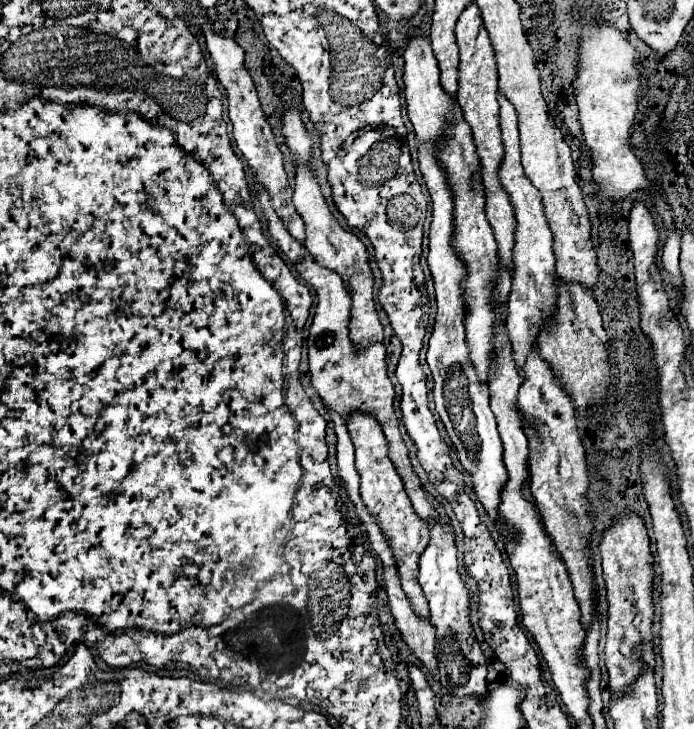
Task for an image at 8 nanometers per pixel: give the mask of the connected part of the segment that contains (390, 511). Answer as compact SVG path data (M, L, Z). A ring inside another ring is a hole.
M351 413L351 417L347 419L347 427L349 427L349 435L351 441L355 445L355 455L357 455L357 471L361 475L361 499L367 505L369 513L373 513L373 517L379 521L383 533L387 535L387 539L393 545L393 555L397 559L399 565L399 575L401 575L401 585L403 591L407 593L411 607L421 615L421 617L429 617L429 607L427 607L427 599L423 595L421 585L417 583L417 573L419 573L419 559L425 551L425 547L429 545L429 525L415 513L405 489L403 489L403 481L397 475L395 467L391 465L391 459L387 455L389 445L387 439L383 437L383 429L379 425L379 421L371 415L371 413Z

